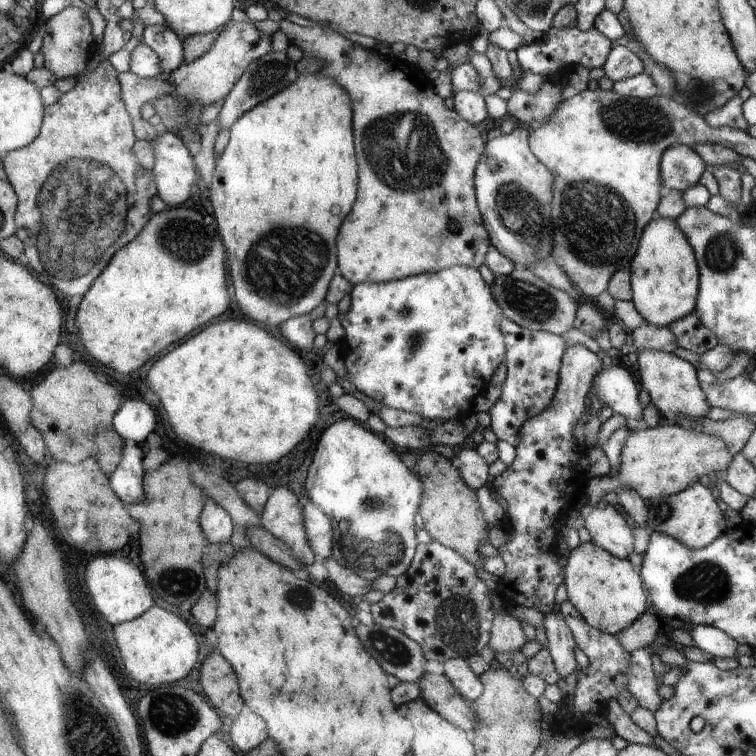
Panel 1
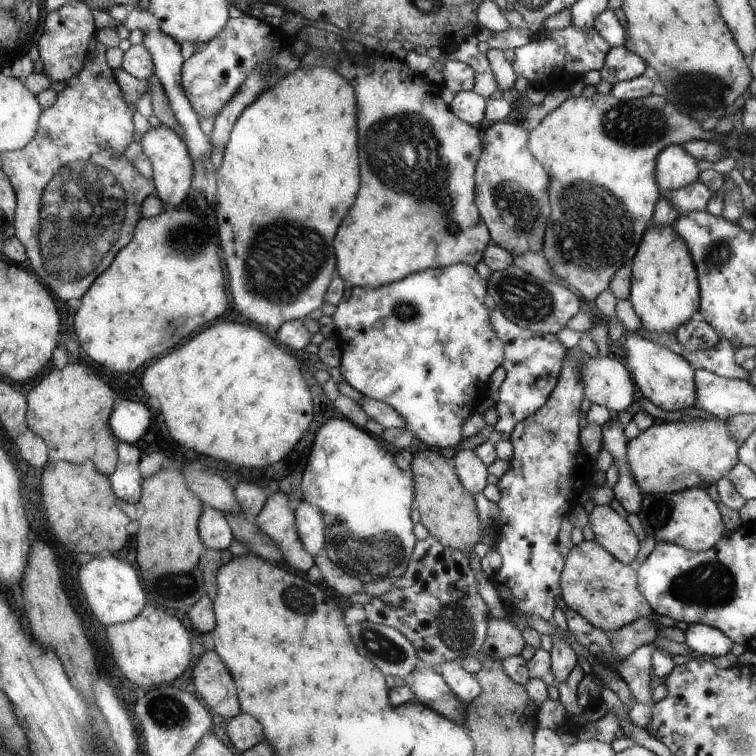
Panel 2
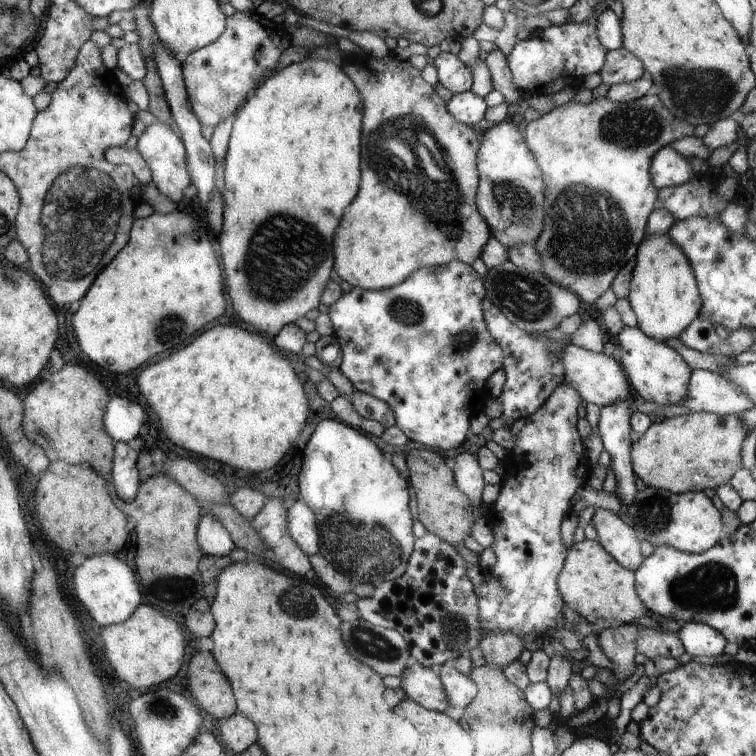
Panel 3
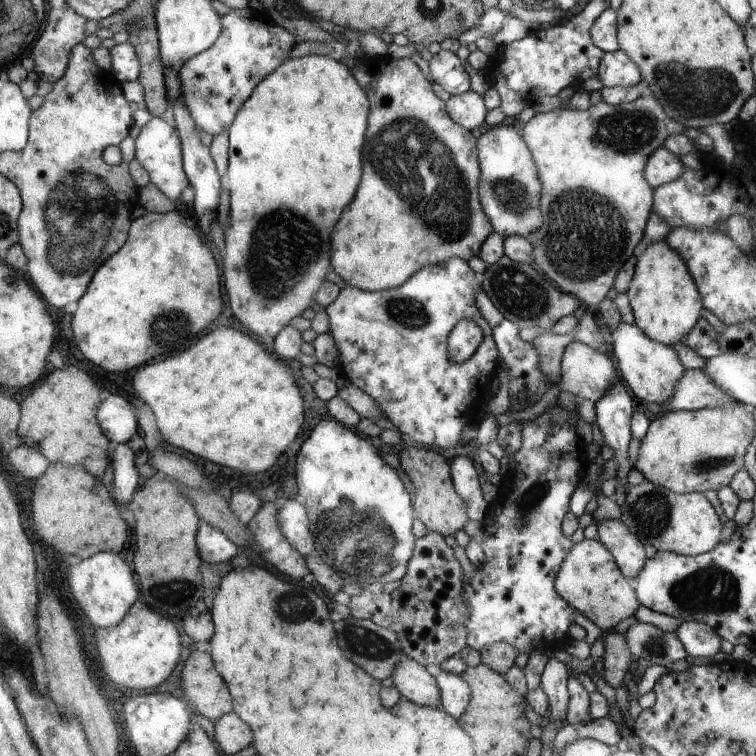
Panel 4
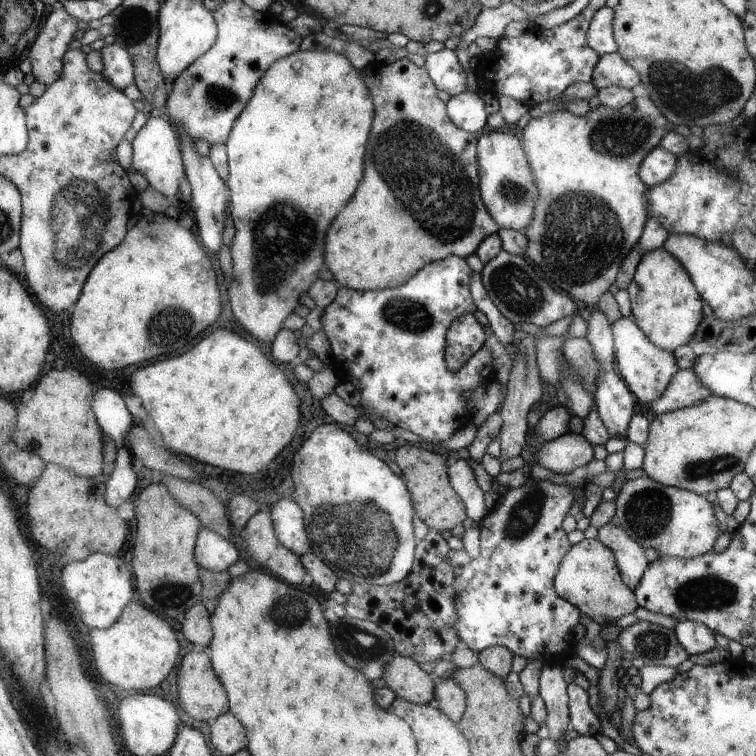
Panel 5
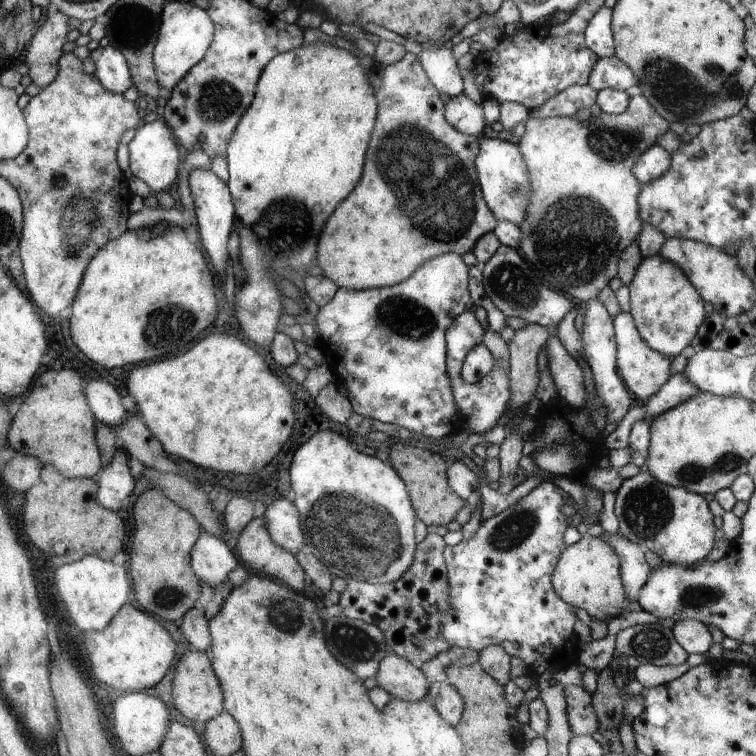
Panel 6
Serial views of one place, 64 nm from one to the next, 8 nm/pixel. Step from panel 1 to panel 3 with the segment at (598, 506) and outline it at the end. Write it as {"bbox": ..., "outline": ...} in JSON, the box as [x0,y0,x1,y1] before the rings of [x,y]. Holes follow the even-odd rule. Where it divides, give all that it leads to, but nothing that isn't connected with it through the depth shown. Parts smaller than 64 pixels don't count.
{"bbox":[591,508,643,571],"outline":[[[595,508],[591,519],[596,529],[596,541],[621,565],[635,571],[643,561],[640,553],[640,539],[633,526],[628,525],[620,515],[608,509]]]}

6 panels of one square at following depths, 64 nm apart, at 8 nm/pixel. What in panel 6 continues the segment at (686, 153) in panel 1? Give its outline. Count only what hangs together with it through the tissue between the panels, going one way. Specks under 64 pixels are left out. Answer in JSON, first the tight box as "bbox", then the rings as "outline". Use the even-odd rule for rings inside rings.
{"bbox":[634,145,671,185],"outline":[[[652,145],[634,166],[635,176],[642,185],[660,178],[671,167],[671,153],[660,145]]]}

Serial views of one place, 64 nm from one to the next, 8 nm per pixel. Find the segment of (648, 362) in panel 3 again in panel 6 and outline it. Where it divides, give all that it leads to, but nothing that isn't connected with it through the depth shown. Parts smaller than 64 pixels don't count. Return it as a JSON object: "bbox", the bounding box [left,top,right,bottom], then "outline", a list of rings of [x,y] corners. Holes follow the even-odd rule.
{"bbox":[613,312,671,400],"outline":[[[621,312],[613,318],[615,330],[615,341],[617,344],[617,371],[624,381],[630,394],[634,394],[638,400],[650,400],[668,382],[670,378],[671,358],[664,356],[664,353],[653,349],[643,339],[638,326],[631,313]]]}

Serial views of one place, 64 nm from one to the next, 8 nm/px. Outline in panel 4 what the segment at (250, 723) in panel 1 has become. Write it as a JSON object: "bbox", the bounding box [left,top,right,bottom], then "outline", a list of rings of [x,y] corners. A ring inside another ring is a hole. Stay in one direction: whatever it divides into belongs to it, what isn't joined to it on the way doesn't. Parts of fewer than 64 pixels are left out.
{"bbox":[215,714,252,755],"outline":[[[236,714],[221,716],[215,723],[216,742],[226,754],[235,755],[252,744],[250,726]]]}

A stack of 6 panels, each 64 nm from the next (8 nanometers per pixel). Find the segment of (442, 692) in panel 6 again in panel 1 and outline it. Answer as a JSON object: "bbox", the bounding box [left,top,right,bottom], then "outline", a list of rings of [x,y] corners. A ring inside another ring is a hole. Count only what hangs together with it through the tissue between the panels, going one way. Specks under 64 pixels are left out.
{"bbox":[444,658,483,702],"outline":[[[451,658],[444,663],[444,668],[444,675],[469,701],[474,702],[479,696],[482,696],[483,682],[467,663],[467,659]]]}

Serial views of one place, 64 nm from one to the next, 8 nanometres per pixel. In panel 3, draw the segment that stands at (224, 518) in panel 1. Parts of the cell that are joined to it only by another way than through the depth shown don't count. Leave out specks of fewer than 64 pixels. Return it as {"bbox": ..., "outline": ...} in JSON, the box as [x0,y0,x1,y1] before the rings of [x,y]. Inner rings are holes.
{"bbox":[198,513,236,555],"outline":[[[212,513],[202,514],[198,526],[198,539],[206,555],[228,555],[236,547],[229,530]]]}

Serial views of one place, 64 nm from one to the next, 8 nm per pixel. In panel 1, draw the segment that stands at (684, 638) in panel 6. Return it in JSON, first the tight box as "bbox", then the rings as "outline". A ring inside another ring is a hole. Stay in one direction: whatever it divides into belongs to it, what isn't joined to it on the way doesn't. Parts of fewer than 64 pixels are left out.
{"bbox":[691,625,739,659],"outline":[[[696,625],[691,634],[696,646],[711,654],[712,659],[716,657],[734,659],[737,657],[739,642],[728,636],[725,632],[706,625]]]}

